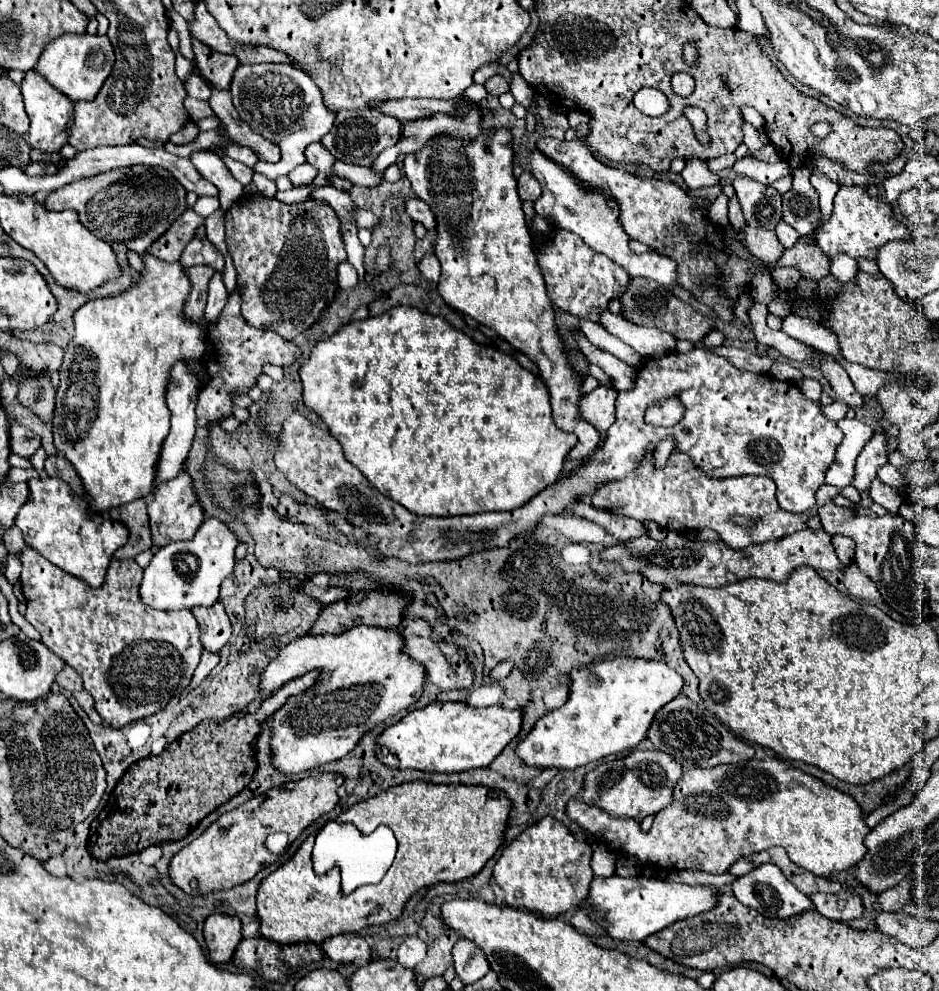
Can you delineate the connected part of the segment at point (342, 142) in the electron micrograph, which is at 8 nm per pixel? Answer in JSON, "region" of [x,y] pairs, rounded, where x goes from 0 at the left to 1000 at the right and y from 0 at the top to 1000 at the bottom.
{"region":[[[394,109],[362,111],[358,115],[358,123],[356,123],[354,131],[341,143],[347,151],[351,151],[351,155],[358,161],[364,161],[371,165],[381,165],[381,168],[394,168],[409,149],[415,149],[426,141],[426,131],[428,131],[426,121],[405,115],[403,111],[394,111]]]}

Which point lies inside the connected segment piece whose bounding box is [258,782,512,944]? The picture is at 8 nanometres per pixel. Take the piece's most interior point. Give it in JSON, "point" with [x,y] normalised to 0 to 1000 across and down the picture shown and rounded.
{"point":[475,840]}

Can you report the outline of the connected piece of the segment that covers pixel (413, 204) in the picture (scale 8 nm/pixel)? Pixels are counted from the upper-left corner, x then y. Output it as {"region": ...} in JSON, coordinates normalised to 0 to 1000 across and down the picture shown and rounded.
{"region":[[[439,200],[432,206],[432,214],[437,216],[439,222],[447,224],[454,232],[464,232],[464,220],[460,220],[460,212],[456,212],[454,204],[447,204],[447,200]]]}

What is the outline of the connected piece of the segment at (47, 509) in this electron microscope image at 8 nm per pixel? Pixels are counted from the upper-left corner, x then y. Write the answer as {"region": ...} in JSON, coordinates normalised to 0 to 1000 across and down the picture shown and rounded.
{"region":[[[38,482],[32,484],[30,490],[32,505],[21,513],[15,527],[21,533],[26,547],[68,577],[104,593],[111,587],[119,559],[136,545],[134,531],[124,525],[113,525],[106,519],[96,521],[92,509],[83,511],[81,501],[72,494],[70,486],[64,486],[64,482]]]}

